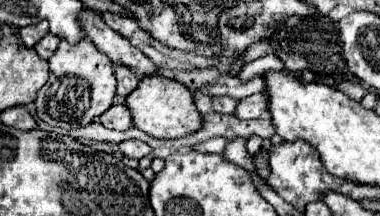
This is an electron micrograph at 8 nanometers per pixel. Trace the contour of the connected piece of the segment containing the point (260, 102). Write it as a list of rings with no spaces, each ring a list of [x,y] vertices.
[[[251,94],[243,100],[237,102],[235,116],[241,120],[251,120],[251,118],[261,118],[267,114],[267,100],[263,94]]]

